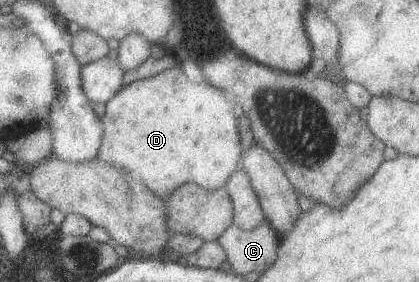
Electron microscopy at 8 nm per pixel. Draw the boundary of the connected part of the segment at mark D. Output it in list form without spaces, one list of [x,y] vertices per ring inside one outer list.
[[[181,66],[166,69],[155,77],[134,81],[107,104],[107,111],[102,116],[106,129],[105,141],[99,157],[140,176],[167,202],[184,184],[196,183],[207,189],[222,188],[242,158],[238,120],[226,95],[211,83],[191,80]]]

